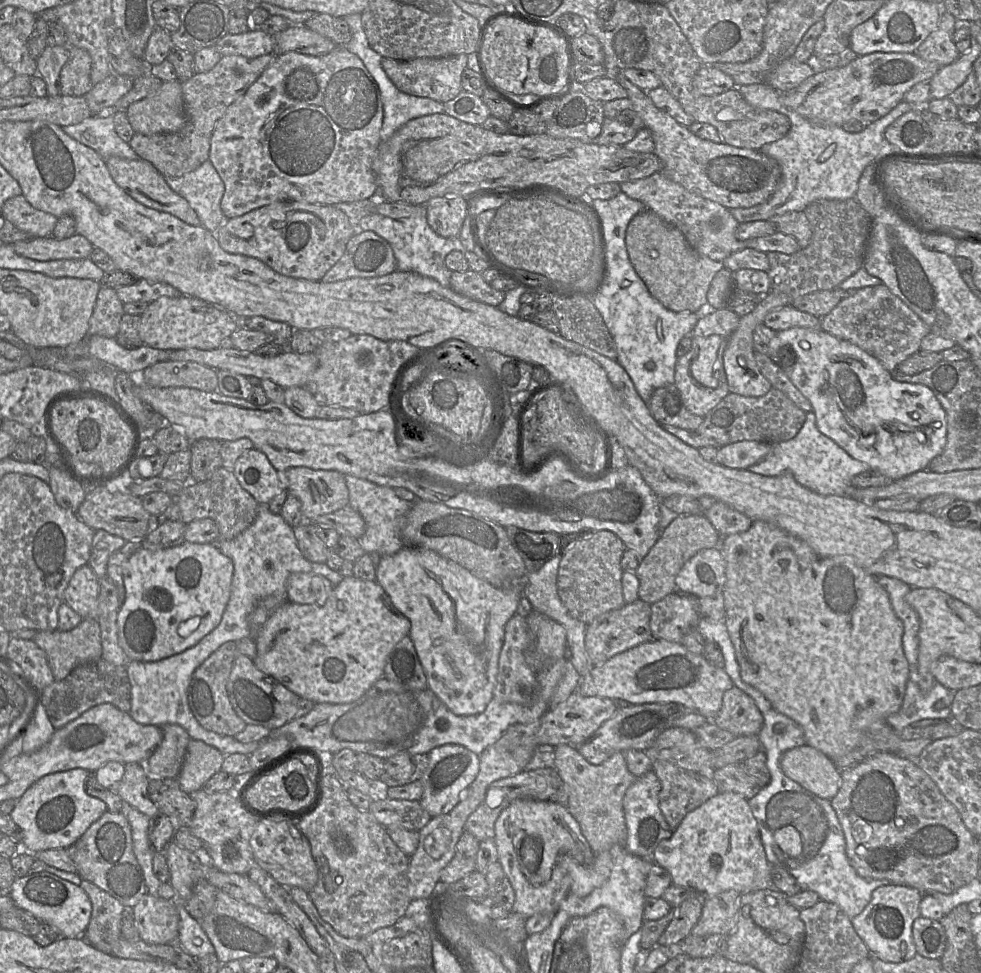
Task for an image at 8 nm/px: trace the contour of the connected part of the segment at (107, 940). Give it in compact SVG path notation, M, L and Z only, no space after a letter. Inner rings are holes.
M82 880L80 887L92 903L91 918L84 939L96 949L111 954L114 943L121 938L121 921L125 908L92 882Z

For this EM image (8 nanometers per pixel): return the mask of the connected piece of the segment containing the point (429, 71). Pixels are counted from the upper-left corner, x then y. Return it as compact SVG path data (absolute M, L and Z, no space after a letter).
M459 54L449 57L417 58L407 61L382 58L381 66L390 81L401 92L412 96L430 98L444 104L462 91L462 73L467 68L467 62L467 55Z

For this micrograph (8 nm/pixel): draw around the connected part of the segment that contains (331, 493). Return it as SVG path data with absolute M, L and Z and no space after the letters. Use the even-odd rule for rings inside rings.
M292 467L285 472L288 491L299 499L305 521L348 506L349 490L344 474L307 467Z

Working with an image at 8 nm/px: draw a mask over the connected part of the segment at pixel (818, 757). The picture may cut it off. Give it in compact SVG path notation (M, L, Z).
M808 744L785 751L781 756L781 767L784 773L813 794L831 800L841 785L841 770L820 750Z

